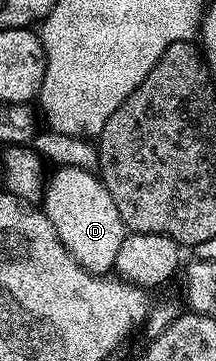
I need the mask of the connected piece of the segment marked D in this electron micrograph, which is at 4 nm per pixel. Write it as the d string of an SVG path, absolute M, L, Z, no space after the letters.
M58 166L55 174L51 173L46 180L46 188L40 203L48 220L52 220L52 228L56 228L56 236L68 248L68 252L88 271L89 274L106 276L114 270L116 252L120 252L120 244L128 233L120 220L120 212L116 212L116 203L108 196L108 188L104 188L101 178L92 170L75 166Z

